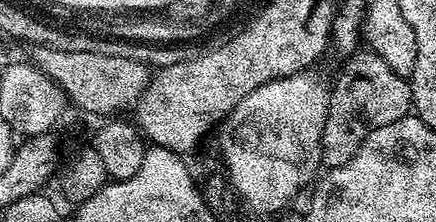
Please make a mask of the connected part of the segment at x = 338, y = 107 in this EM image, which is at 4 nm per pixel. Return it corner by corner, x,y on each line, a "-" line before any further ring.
370,52
359,53
352,53
348,57
352,58
344,64
343,71
340,72
339,79
335,82
335,87
332,85
329,90
327,115
323,129
323,166
327,168
349,164
349,160
353,160
353,156
359,151
361,144
369,136
369,132
373,132
385,124
393,124
393,120
408,117
413,110
410,81
397,76
397,72
393,72
393,68
389,68
389,64
385,64
385,60
381,60
381,56

